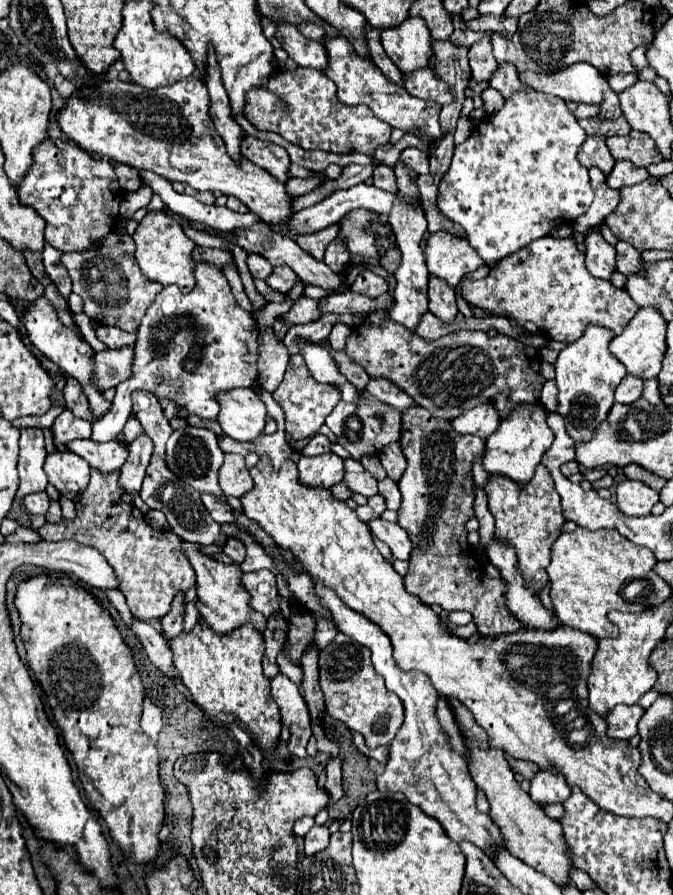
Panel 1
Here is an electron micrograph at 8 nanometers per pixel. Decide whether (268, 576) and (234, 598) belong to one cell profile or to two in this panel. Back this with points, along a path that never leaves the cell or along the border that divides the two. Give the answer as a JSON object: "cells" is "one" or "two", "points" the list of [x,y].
{"cells":"two","points":[[243,573],[240,583],[241,588],[249,595],[249,606],[254,611],[257,611],[257,614],[264,615],[267,620]]}

